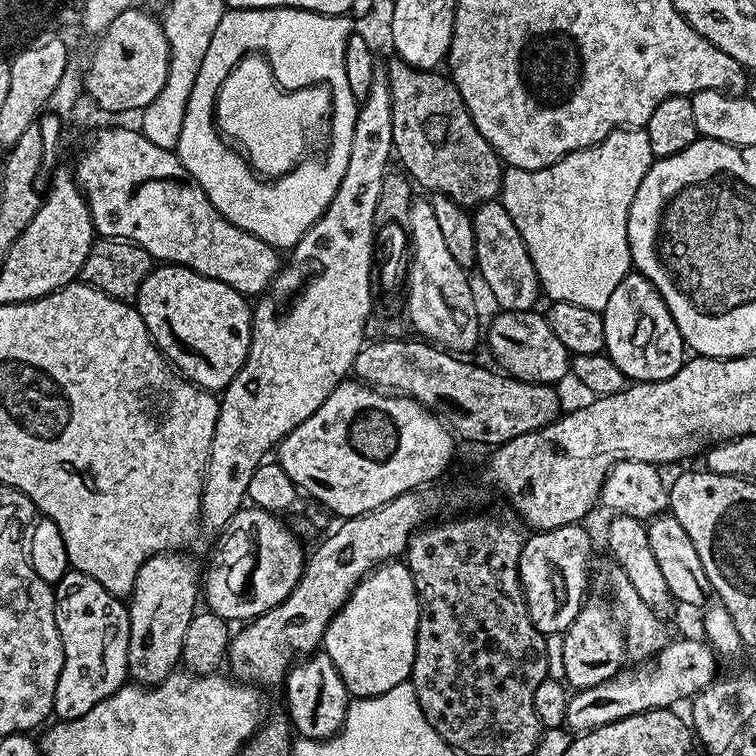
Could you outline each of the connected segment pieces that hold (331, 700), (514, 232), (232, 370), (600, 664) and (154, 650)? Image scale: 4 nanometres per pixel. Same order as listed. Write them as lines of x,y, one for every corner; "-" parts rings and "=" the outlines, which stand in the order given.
317,650
307,658
293,663
286,677
288,709
286,715
295,731
305,740
328,740
344,724
350,693
338,670
323,650
=
499,199
479,204
471,213
476,247
475,267
480,268
480,276
488,287
490,295
496,299
496,308
505,312
531,312
537,307
536,299
541,299
540,279
534,270
534,262
526,250
514,218
504,208
=
165,264
153,267
134,297
134,307
146,322
153,342
164,359
186,380
213,394
219,393
242,370
252,341
252,308
244,293
236,292
226,282
206,278
193,268
181,264
=
585,603
578,614
578,618
574,618
574,622
564,631
562,639
559,641
559,643
561,642
560,664
564,667
565,676
563,679
569,689
579,690
598,686
625,667
624,634
617,617
609,605
605,604
=
180,550
171,552
159,552
157,556
151,556
146,562
142,562
142,566
138,570
138,578
132,587
132,595
127,601
128,617
130,618
130,646
128,647
128,675
137,685
140,686
155,686
161,684
171,672
177,671
178,665
182,660
182,646
186,638
186,626
190,626
190,618
196,615
198,605
196,605
196,596
202,592
202,565
192,556
183,556
185,553

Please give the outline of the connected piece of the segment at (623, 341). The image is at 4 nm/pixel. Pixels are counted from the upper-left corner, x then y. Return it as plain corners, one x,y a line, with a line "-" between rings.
633,270
610,294
602,313
606,326
606,354
632,382
668,380
684,365
686,345
666,302
649,280

